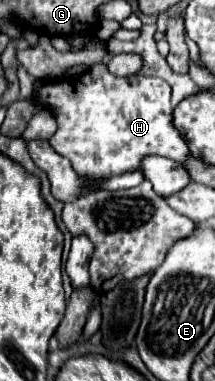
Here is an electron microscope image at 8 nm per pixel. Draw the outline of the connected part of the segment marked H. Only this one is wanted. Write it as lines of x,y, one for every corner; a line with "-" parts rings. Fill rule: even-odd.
104,64
98,68
90,68
80,76
64,76
58,80
36,80
34,82
34,98
46,106
56,122
58,130
50,138
50,146
68,158
72,162
72,168
78,176
86,176
88,182
102,184
110,180
112,176
120,176
126,172
140,170
142,160
146,156
158,154
172,158
180,164
186,164
190,150
180,136
180,132
172,124
172,106
170,106
170,86
162,78
152,78
152,76
126,76
118,78
108,72

